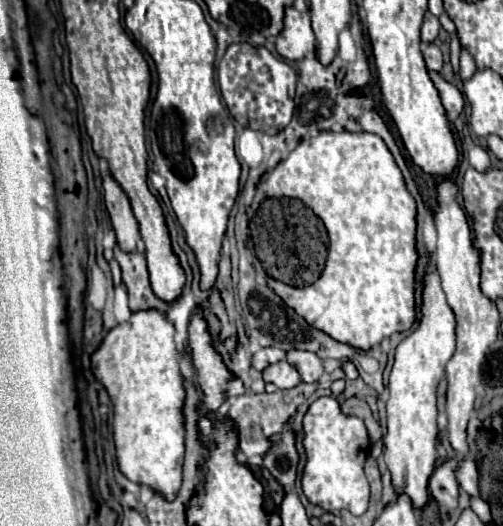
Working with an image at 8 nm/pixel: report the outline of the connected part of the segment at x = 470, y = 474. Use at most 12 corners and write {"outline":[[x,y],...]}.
{"outline":[[462,459],[458,483],[470,499],[480,497],[478,471],[472,459]]}

